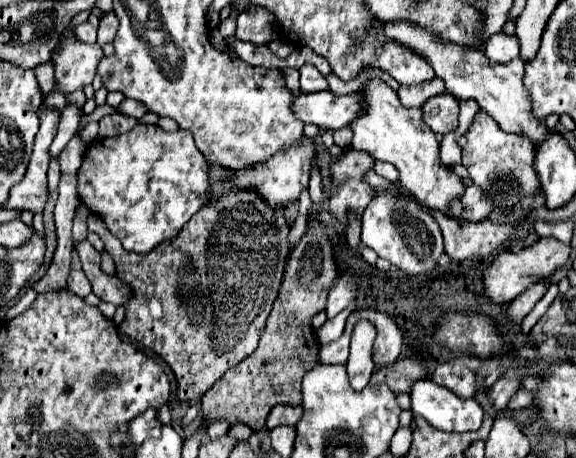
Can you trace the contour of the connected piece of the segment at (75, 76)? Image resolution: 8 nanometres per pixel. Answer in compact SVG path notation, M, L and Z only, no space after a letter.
M69 31L61 41L61 49L53 53L57 91L47 95L43 99L43 105L63 109L67 105L67 97L65 97L67 93L91 85L97 73L97 65L103 57L105 53L97 43L95 45L81 43L73 37L73 31Z

